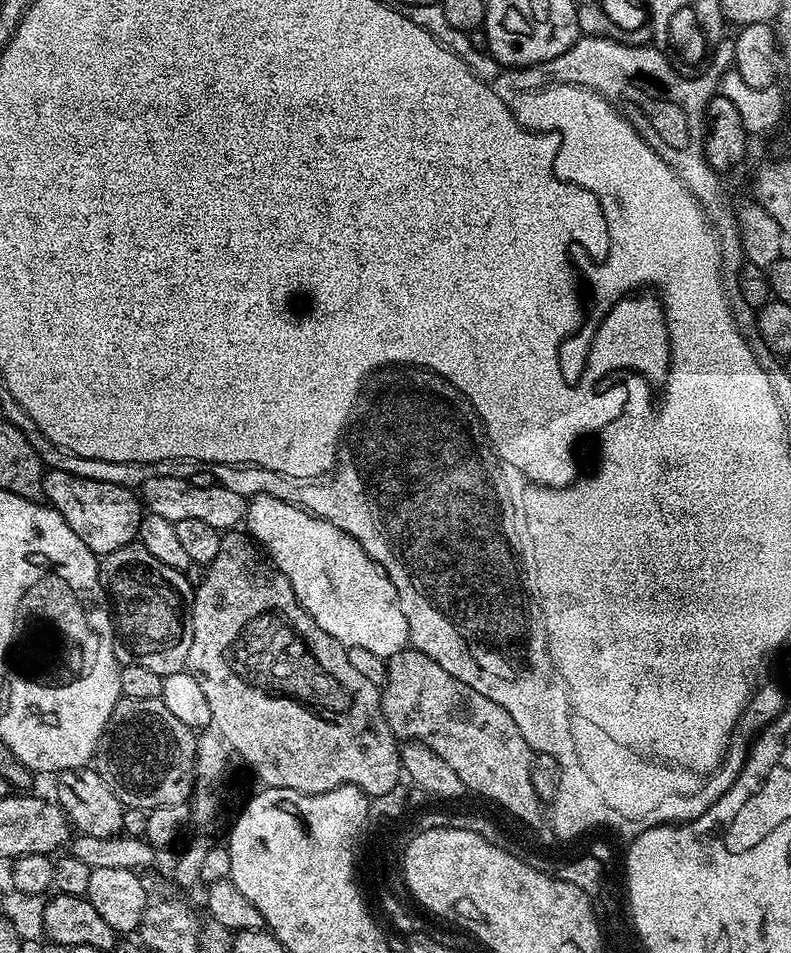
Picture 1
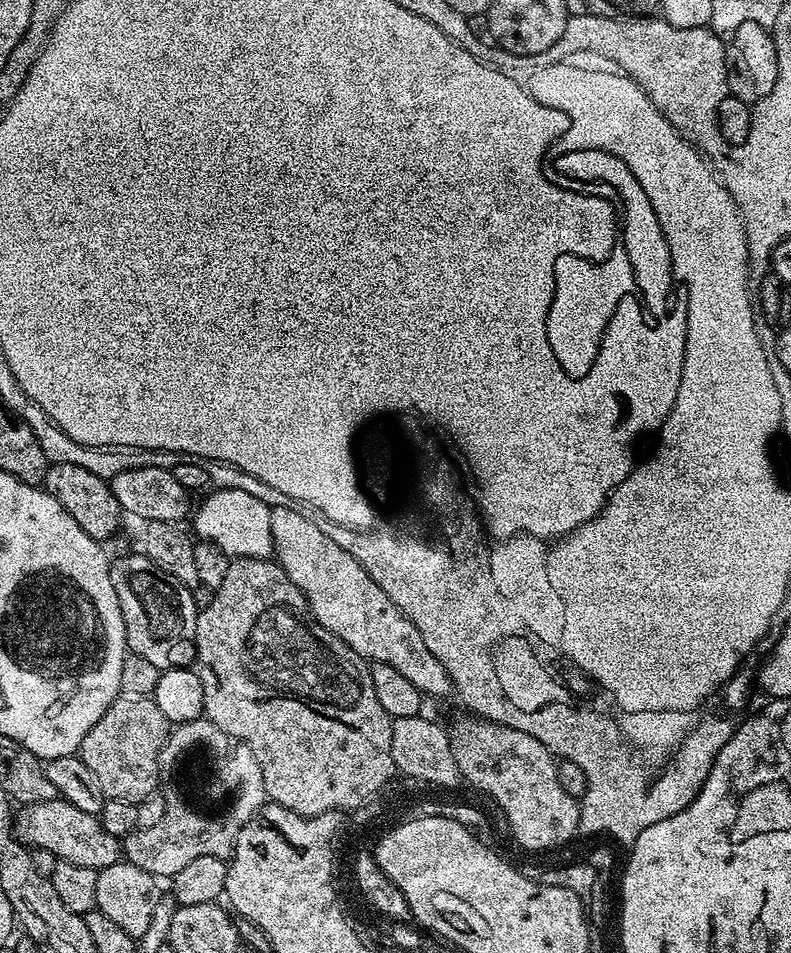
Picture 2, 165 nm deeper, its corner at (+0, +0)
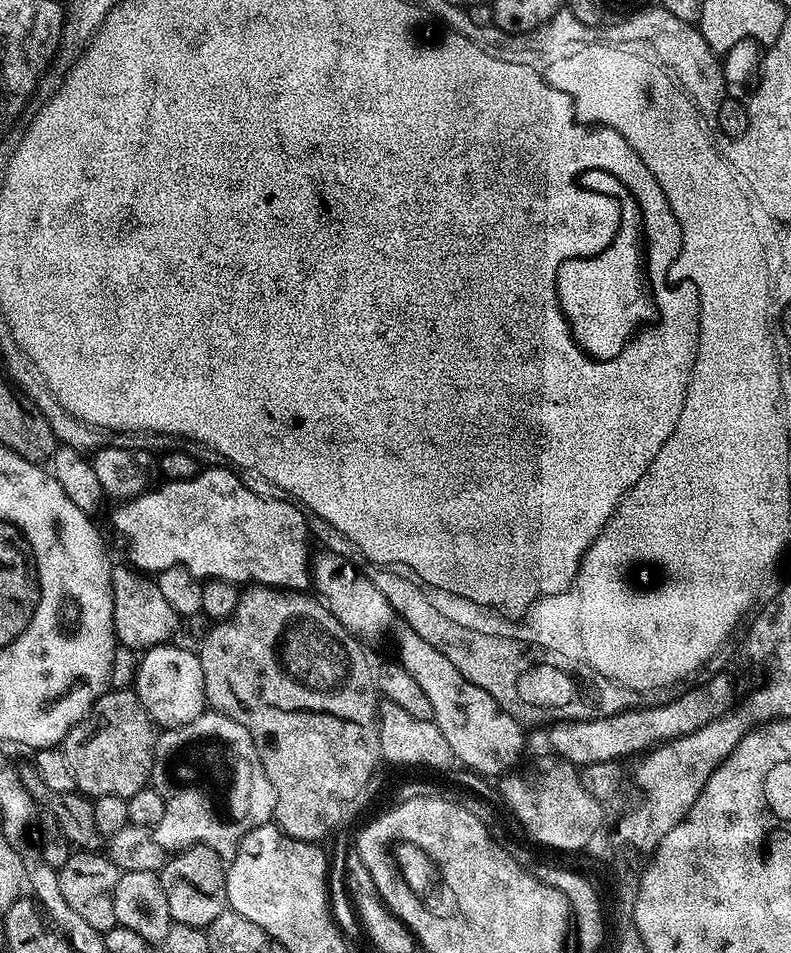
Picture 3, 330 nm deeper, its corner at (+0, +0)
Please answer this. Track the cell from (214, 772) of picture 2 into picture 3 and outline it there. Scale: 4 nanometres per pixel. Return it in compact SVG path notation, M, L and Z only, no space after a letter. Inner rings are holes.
M206 710L201 716L194 718L194 722L161 731L157 735L151 779L185 780L188 783L182 785L177 792L167 793L166 814L162 814L162 822L158 822L155 828L151 829L154 838L167 854L183 852L196 844L205 844L225 862L230 862L236 857L244 835L269 823L276 815L274 786L270 786L270 778L266 778L266 770L262 770L258 750L246 726L215 710Z

